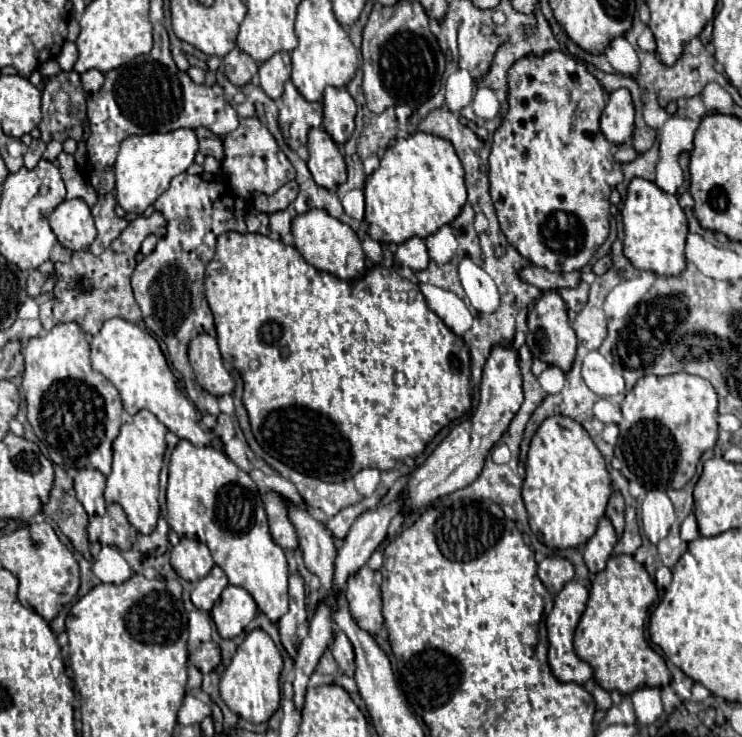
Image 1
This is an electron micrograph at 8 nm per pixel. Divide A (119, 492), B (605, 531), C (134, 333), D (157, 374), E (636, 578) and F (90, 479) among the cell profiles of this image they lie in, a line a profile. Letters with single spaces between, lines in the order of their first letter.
A
B
C D
E
F

